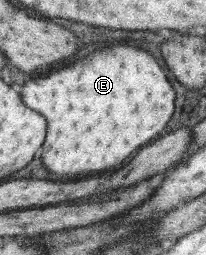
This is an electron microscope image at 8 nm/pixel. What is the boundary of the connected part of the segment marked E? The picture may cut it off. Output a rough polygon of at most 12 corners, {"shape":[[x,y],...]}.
{"shape":[[95,50],[20,88],[47,170],[113,172],[160,137],[175,87],[151,52]]}

